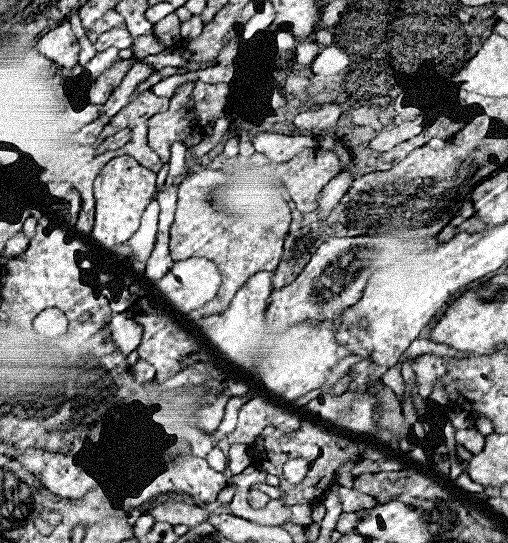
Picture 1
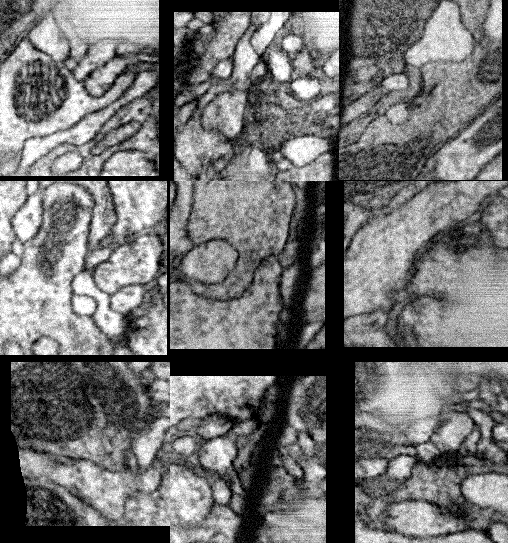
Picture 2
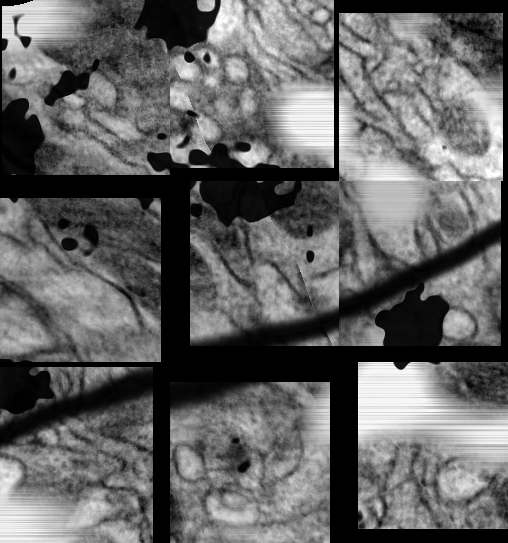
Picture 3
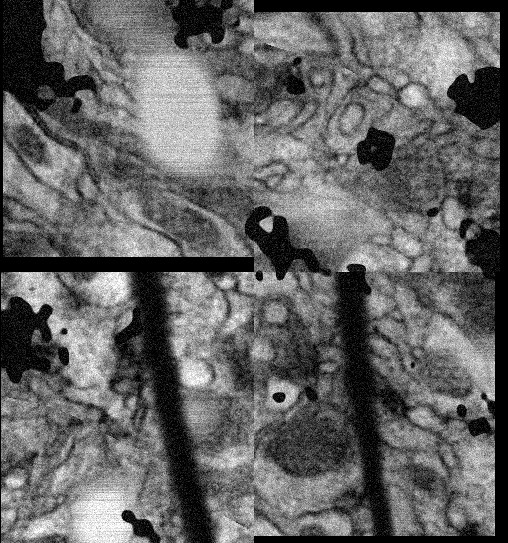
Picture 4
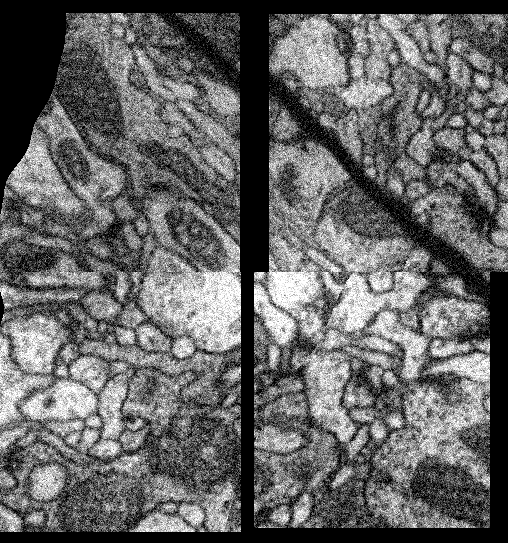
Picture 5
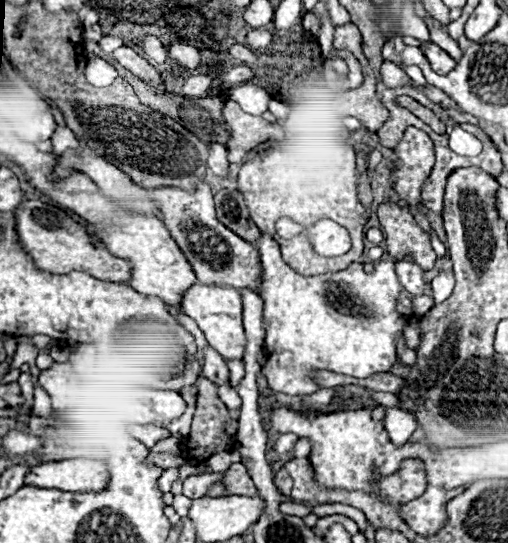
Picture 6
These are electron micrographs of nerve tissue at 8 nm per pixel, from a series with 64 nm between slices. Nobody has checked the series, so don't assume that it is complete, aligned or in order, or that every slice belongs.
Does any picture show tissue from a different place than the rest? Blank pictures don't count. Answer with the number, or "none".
none

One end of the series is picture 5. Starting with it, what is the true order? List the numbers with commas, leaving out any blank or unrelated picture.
5, 4, 3, 1, 2, 6

